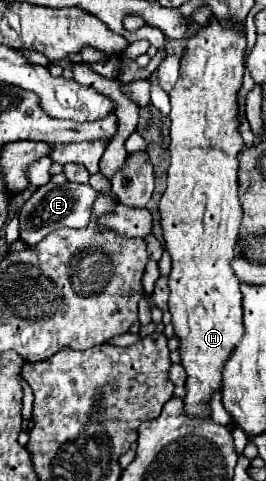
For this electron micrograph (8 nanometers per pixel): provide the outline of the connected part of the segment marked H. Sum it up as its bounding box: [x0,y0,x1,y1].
[159,17,245,417]

